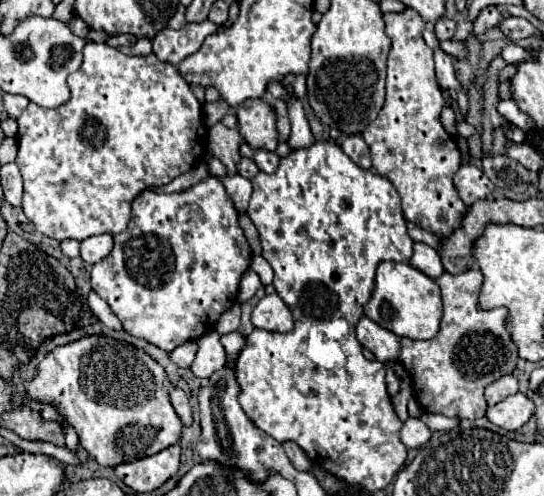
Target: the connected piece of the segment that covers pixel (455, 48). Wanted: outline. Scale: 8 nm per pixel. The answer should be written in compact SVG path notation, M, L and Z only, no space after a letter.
M449 39L449 41L445 41L441 47L443 47L445 53L449 53L449 55L457 59L464 59L467 56L465 44L466 42L453 41L453 39Z

